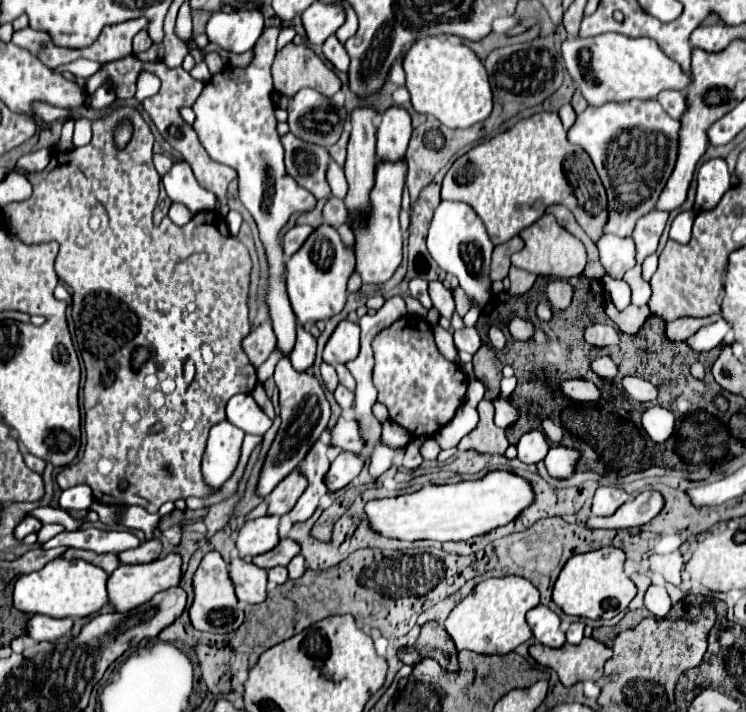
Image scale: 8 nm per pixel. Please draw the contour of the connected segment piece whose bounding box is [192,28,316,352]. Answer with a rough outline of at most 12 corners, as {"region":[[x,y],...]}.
{"region":[[278,28],[248,68],[194,102],[208,156],[238,172],[270,262],[278,348],[296,340],[278,232],[316,198],[284,168],[272,74]]}

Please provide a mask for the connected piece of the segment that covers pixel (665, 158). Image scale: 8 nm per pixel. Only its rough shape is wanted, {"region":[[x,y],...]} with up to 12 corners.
{"region":[[660,104],[588,106],[568,130],[632,236],[678,160]]}

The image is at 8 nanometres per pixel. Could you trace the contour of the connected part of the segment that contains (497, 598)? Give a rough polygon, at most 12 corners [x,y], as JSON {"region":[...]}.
{"region":[[480,582],[446,618],[458,650],[508,654],[532,638],[538,588]]}

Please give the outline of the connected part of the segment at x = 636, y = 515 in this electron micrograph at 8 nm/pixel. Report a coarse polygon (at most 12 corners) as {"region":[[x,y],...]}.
{"region":[[646,490],[608,518],[590,516],[590,528],[624,530],[650,522],[664,496]]}

